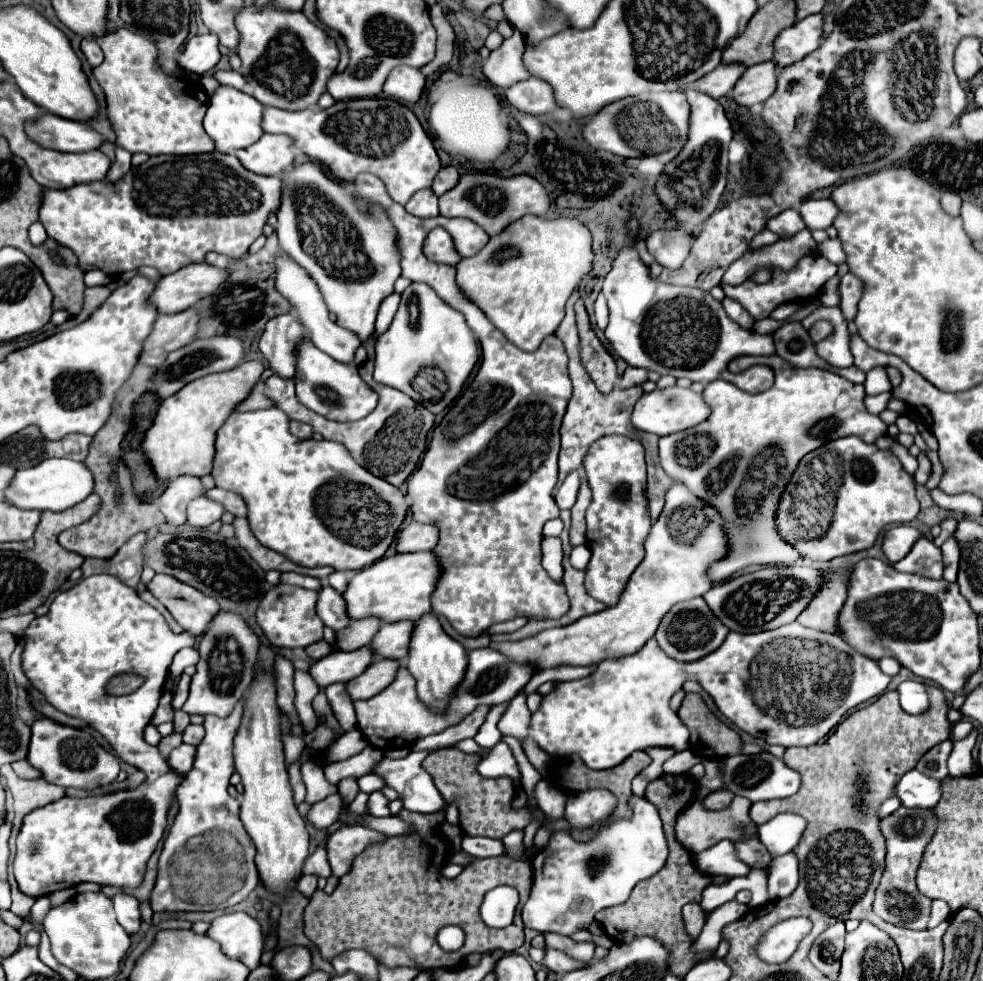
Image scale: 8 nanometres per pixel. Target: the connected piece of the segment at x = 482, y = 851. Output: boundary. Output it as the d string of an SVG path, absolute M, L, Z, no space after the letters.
M463 836L461 848L467 854L471 854L473 858L489 858L489 856L501 856L503 854L501 840L493 840L493 838L471 838L471 836Z

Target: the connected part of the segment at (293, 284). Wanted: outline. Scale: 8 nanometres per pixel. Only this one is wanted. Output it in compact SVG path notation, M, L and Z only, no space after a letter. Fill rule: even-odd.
M281 256L281 258L277 258L277 278L275 278L275 282L277 282L277 290L285 298L289 298L293 308L297 308L299 320L307 328L307 332L311 336L311 342L321 352L325 352L327 356L331 356L337 362L343 362L343 364L353 362L355 360L355 350L359 348L361 342L353 332L349 332L349 330L345 330L345 328L341 328L341 326L337 326L335 322L329 320L329 312L325 308L325 302L321 300L321 292L319 292L317 284L313 284L313 278L307 276L307 272L299 264L295 264L289 256Z

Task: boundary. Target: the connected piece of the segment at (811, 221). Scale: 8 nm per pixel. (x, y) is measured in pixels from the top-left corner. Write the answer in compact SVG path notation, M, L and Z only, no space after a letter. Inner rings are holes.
M831 198L803 200L799 204L799 212L809 230L827 230L833 224L833 220L841 214L841 210Z

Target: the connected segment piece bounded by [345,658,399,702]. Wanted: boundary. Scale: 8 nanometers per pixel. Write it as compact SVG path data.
M387 658L373 660L361 676L357 676L345 684L349 698L353 702L365 700L365 698L371 698L377 692L385 690L385 686L389 686L389 682L393 680L393 676L397 672L397 666L399 664L395 660L387 660Z

